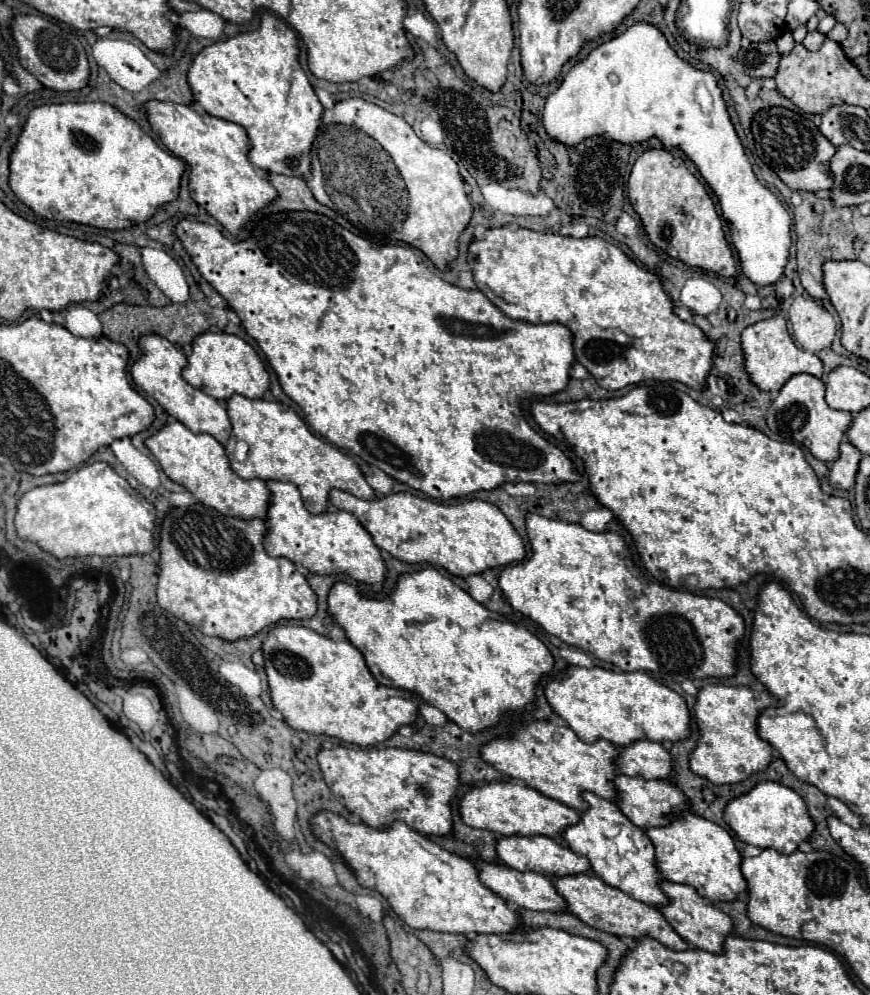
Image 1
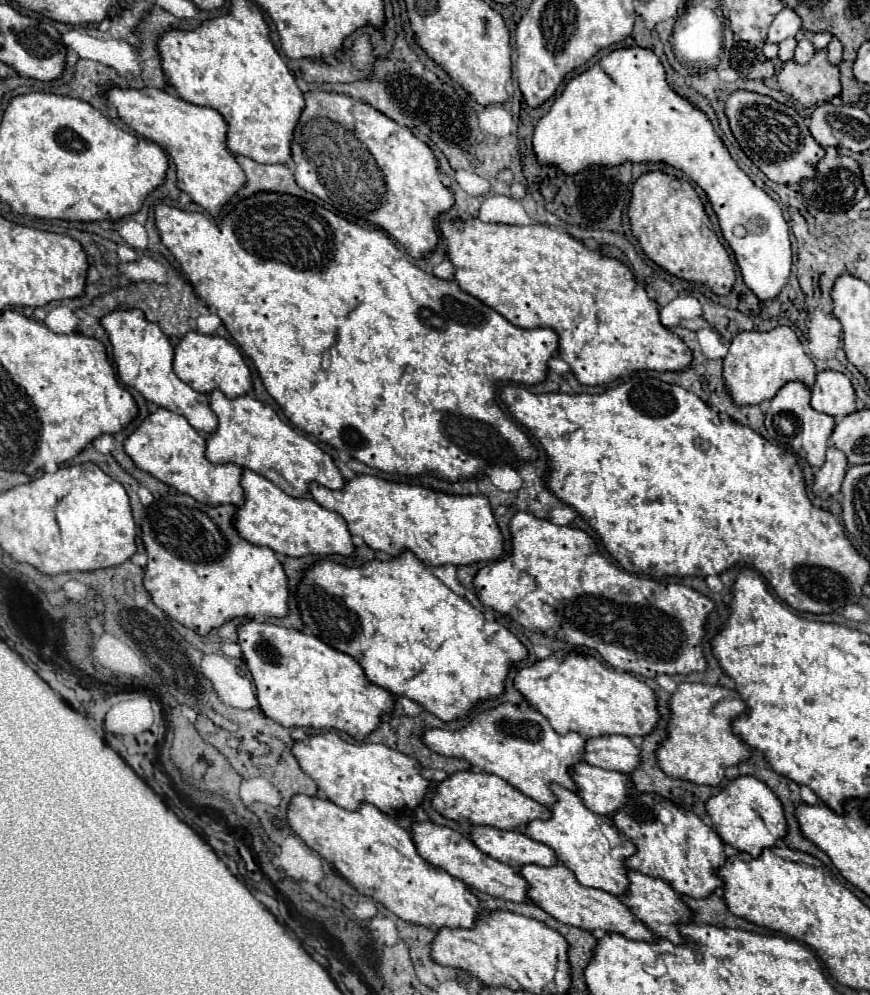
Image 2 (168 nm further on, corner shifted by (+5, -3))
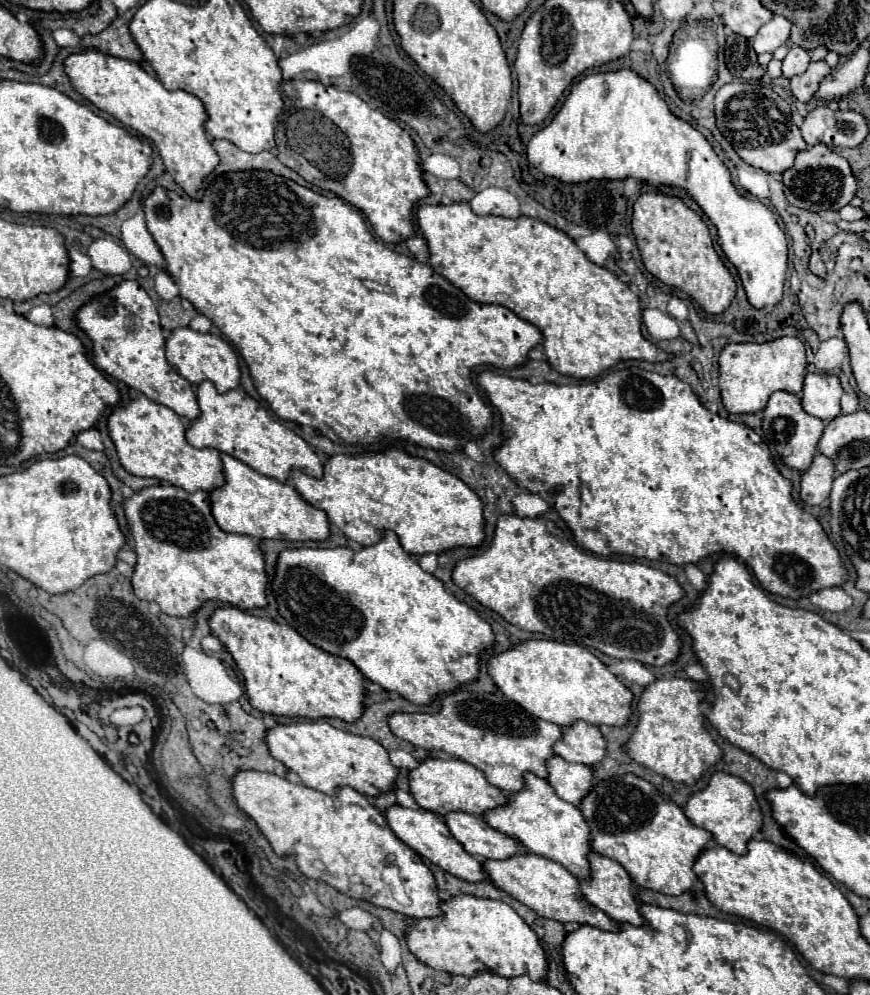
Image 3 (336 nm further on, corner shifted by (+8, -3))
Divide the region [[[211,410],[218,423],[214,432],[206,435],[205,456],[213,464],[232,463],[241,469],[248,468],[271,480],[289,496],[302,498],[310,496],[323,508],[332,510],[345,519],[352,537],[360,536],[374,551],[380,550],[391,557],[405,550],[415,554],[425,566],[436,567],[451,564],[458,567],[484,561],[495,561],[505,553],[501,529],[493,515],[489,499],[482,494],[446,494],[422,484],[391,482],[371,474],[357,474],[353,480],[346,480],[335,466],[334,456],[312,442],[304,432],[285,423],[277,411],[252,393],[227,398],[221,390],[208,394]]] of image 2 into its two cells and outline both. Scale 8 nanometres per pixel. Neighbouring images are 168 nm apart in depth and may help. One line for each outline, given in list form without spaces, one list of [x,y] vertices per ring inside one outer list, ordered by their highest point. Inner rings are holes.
[[[216,389],[208,394],[208,401],[218,420],[215,431],[206,435],[205,456],[209,462],[229,462],[241,469],[253,470],[294,498],[309,496],[311,482],[331,490],[343,488],[346,479],[335,466],[333,454],[320,448],[290,423],[283,422],[273,407],[258,400],[252,393],[227,398],[221,390]]]
[[[364,473],[357,474],[353,480],[345,480],[345,484],[343,488],[340,488],[340,490],[331,490],[317,482],[311,482],[309,483],[308,493],[309,496],[312,497],[315,502],[319,503],[320,506],[323,506],[323,508],[327,508],[327,510],[332,510],[336,514],[340,514],[340,516],[345,519],[345,522],[347,522],[347,527],[349,529],[349,533],[352,534],[352,537],[360,536],[369,548],[372,548],[374,551],[380,550],[391,557],[398,556],[398,554],[401,554],[405,550],[410,550],[410,552],[415,554],[415,556],[419,558],[425,566],[436,567],[442,566],[442,564],[451,564],[452,566],[458,567],[477,562],[495,561],[505,553],[503,547],[504,538],[502,536],[501,529],[495,521],[489,499],[482,494],[446,494],[446,492],[434,490],[433,488],[427,487],[427,485],[391,482],[383,479],[382,477]]]

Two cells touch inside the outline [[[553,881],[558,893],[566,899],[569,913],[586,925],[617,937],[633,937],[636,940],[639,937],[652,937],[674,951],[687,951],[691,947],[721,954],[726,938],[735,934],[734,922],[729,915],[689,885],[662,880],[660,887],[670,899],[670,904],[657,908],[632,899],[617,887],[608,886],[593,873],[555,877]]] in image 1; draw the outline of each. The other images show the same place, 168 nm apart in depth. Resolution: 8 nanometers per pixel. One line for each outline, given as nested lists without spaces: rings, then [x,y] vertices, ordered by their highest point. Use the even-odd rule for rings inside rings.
[[[591,874],[568,875],[553,878],[558,893],[566,899],[569,913],[573,913],[582,922],[600,931],[605,931],[617,937],[652,937],[662,945],[674,951],[687,951],[690,946],[676,934],[675,929],[668,923],[657,907],[651,907],[632,899],[630,895],[617,887],[608,886],[600,877]]]
[[[665,880],[660,882],[660,887],[670,899],[670,904],[659,907],[659,911],[675,929],[676,934],[680,935],[680,938],[684,939],[691,948],[721,954],[724,951],[726,938],[735,934],[734,922],[729,915],[698,894],[694,887]]]

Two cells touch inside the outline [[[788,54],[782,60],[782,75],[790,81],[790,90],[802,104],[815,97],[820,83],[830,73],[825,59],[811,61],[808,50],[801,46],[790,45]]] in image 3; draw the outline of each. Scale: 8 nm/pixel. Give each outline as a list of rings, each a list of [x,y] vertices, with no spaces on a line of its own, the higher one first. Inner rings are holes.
[[[790,45],[788,54],[782,60],[782,75],[793,78],[796,74],[803,74],[810,65],[811,57],[808,50],[801,46]]]
[[[825,59],[810,61],[808,69],[803,74],[796,74],[789,79],[789,88],[798,102],[806,104],[815,97],[820,83],[829,73],[830,69]]]

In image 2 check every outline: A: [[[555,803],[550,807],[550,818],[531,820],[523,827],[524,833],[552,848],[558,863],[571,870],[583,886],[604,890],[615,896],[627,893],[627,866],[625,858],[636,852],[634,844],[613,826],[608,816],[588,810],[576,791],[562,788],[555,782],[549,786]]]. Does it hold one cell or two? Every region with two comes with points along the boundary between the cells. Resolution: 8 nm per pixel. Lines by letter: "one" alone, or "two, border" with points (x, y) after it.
A: one

